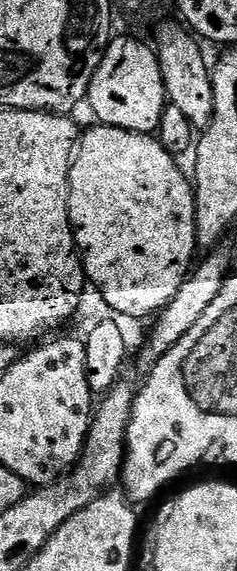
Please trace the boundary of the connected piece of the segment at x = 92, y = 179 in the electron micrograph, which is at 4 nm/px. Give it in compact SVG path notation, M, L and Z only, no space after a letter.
M93 124L89 131L82 133L79 138L79 145L73 156L73 167L69 169L69 223L73 229L73 244L79 251L81 265L85 268L85 277L95 289L101 293L101 298L114 310L114 315L125 318L145 318L148 314L157 316L165 309L179 292L179 288L189 277L194 265L193 253L199 250L197 245L197 221L195 220L195 208L197 207L197 196L195 187L183 171L177 167L178 159L169 154L161 147L153 134L136 134L123 128L114 126L102 126Z

